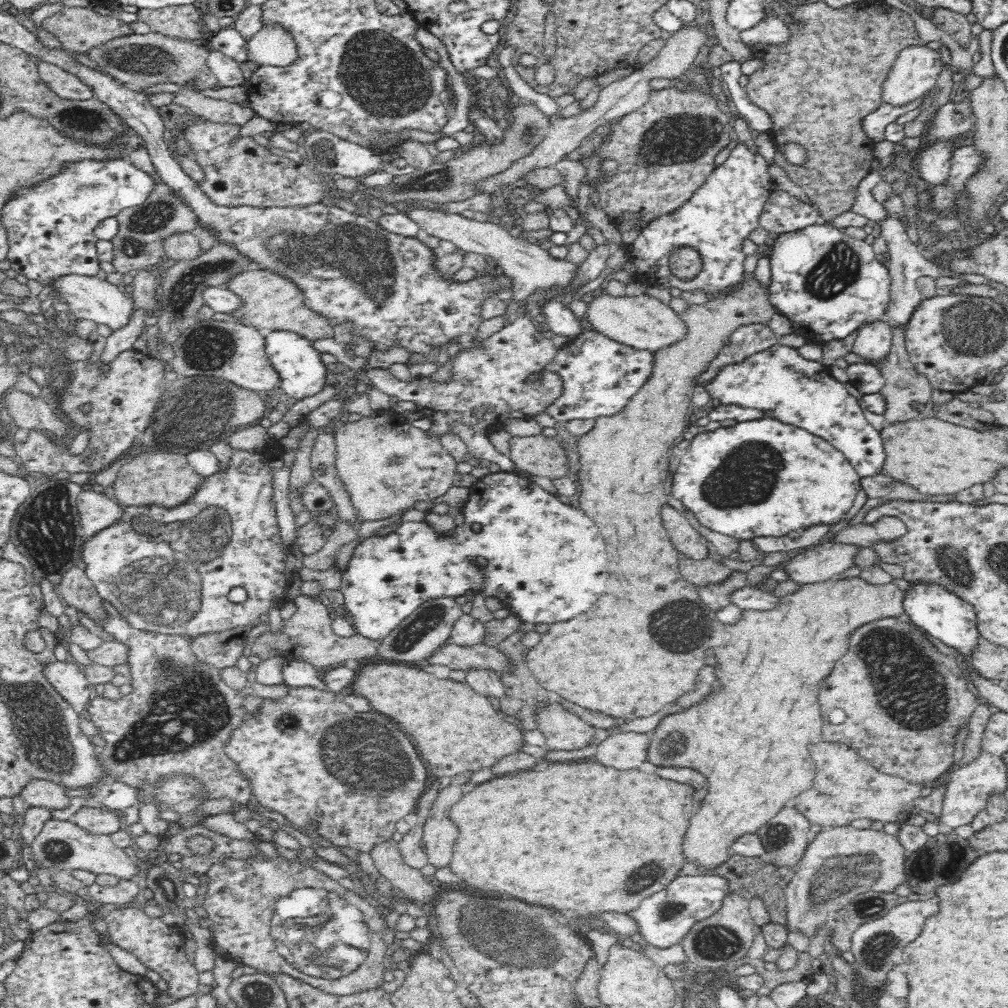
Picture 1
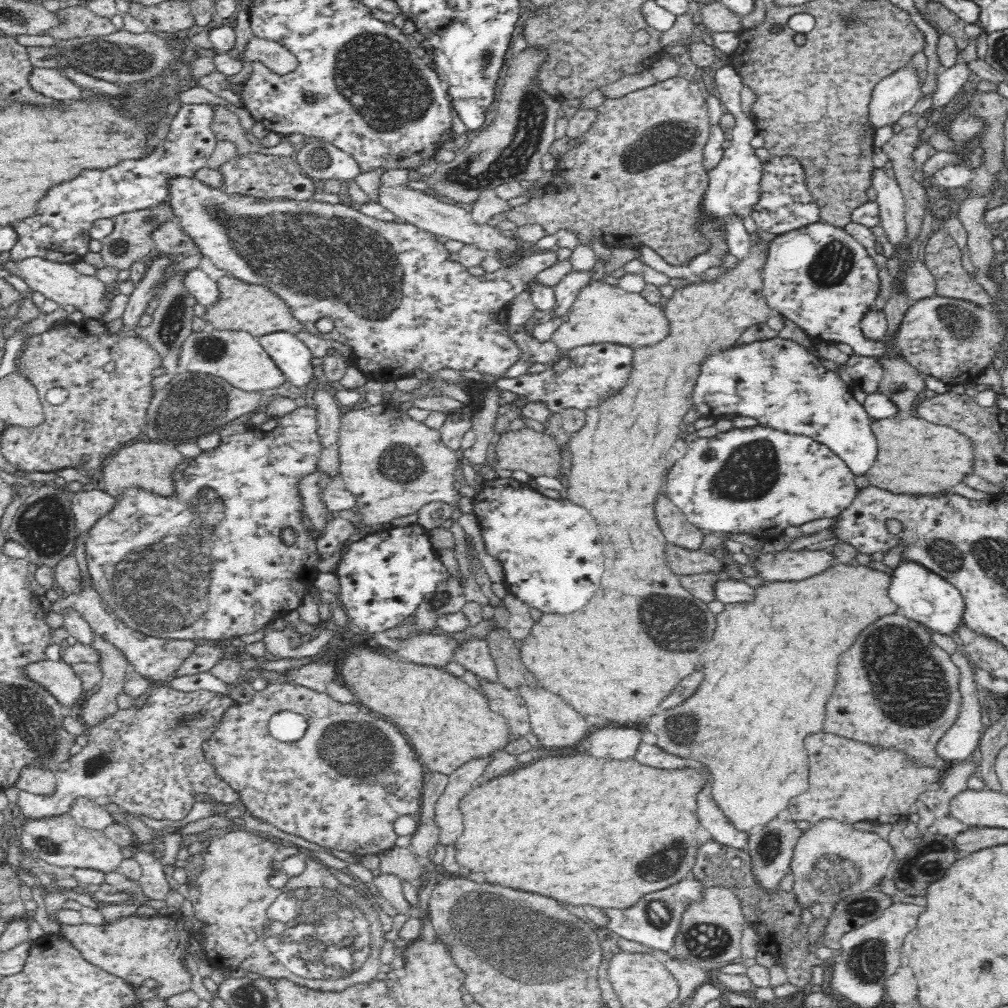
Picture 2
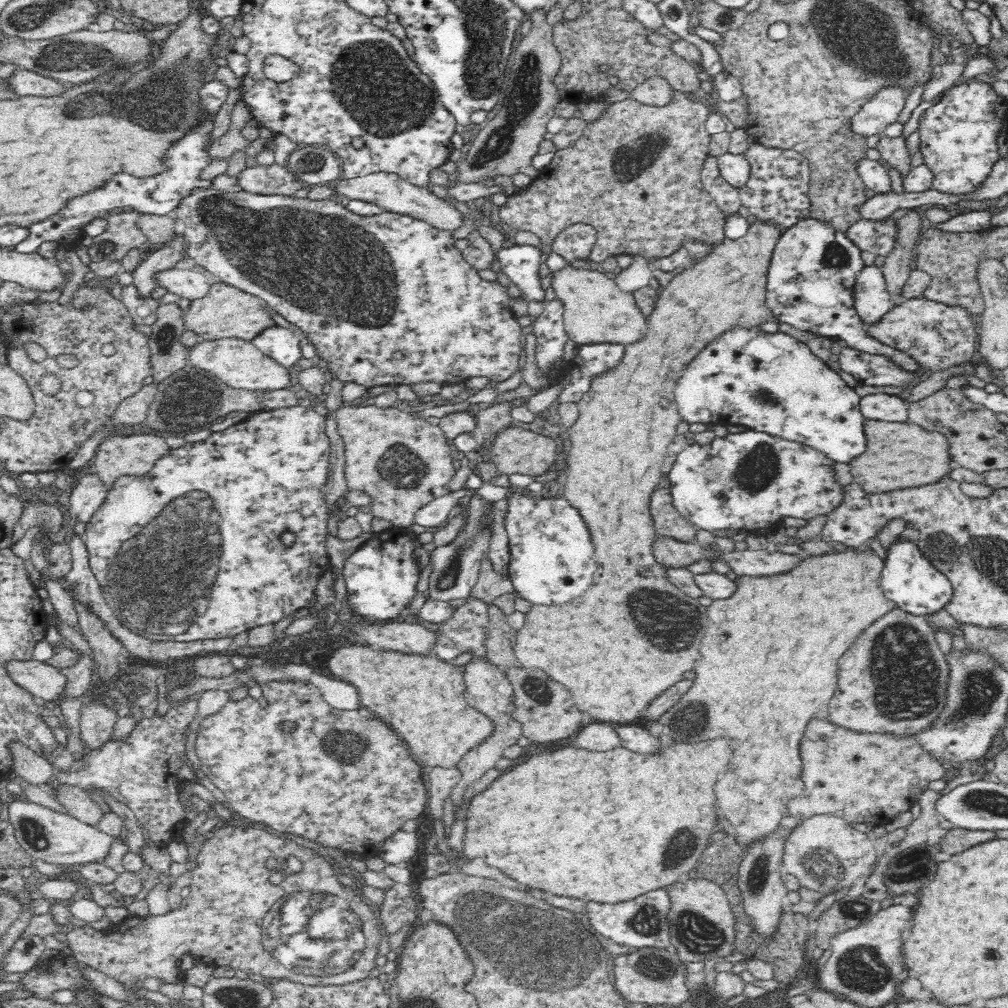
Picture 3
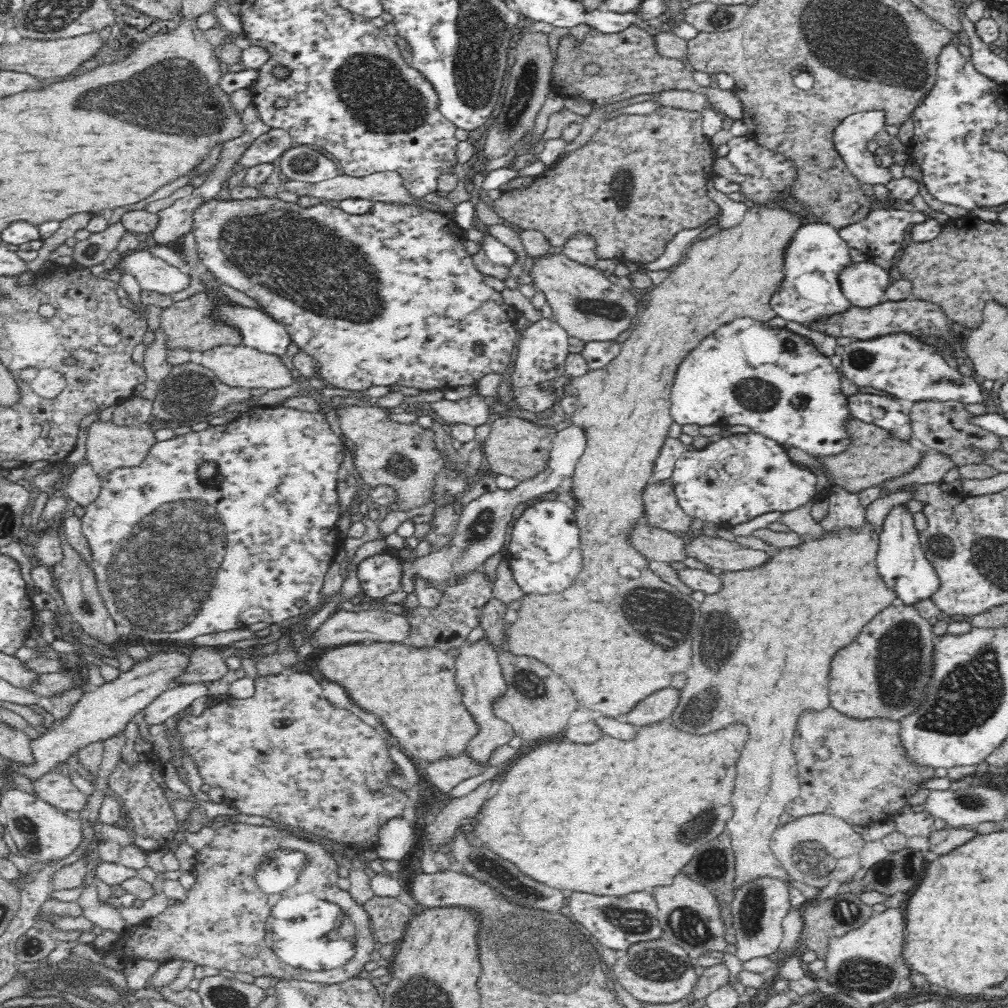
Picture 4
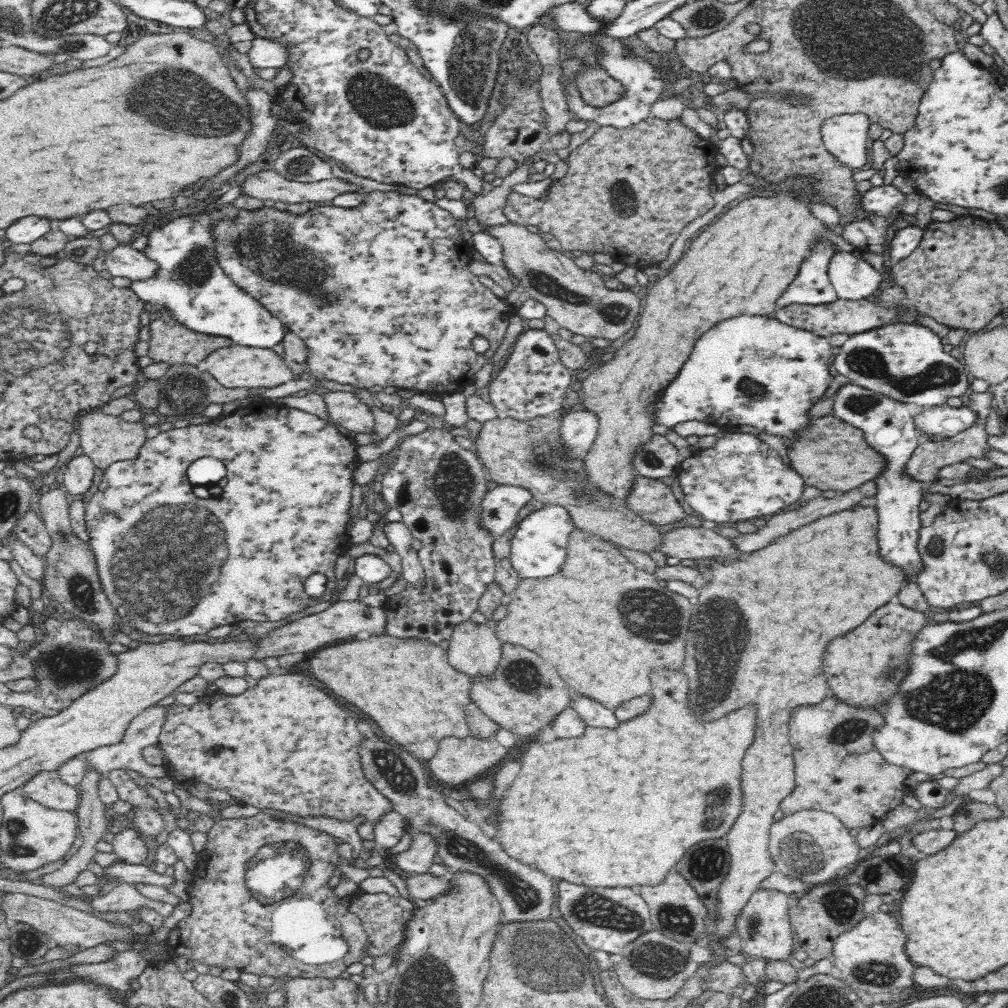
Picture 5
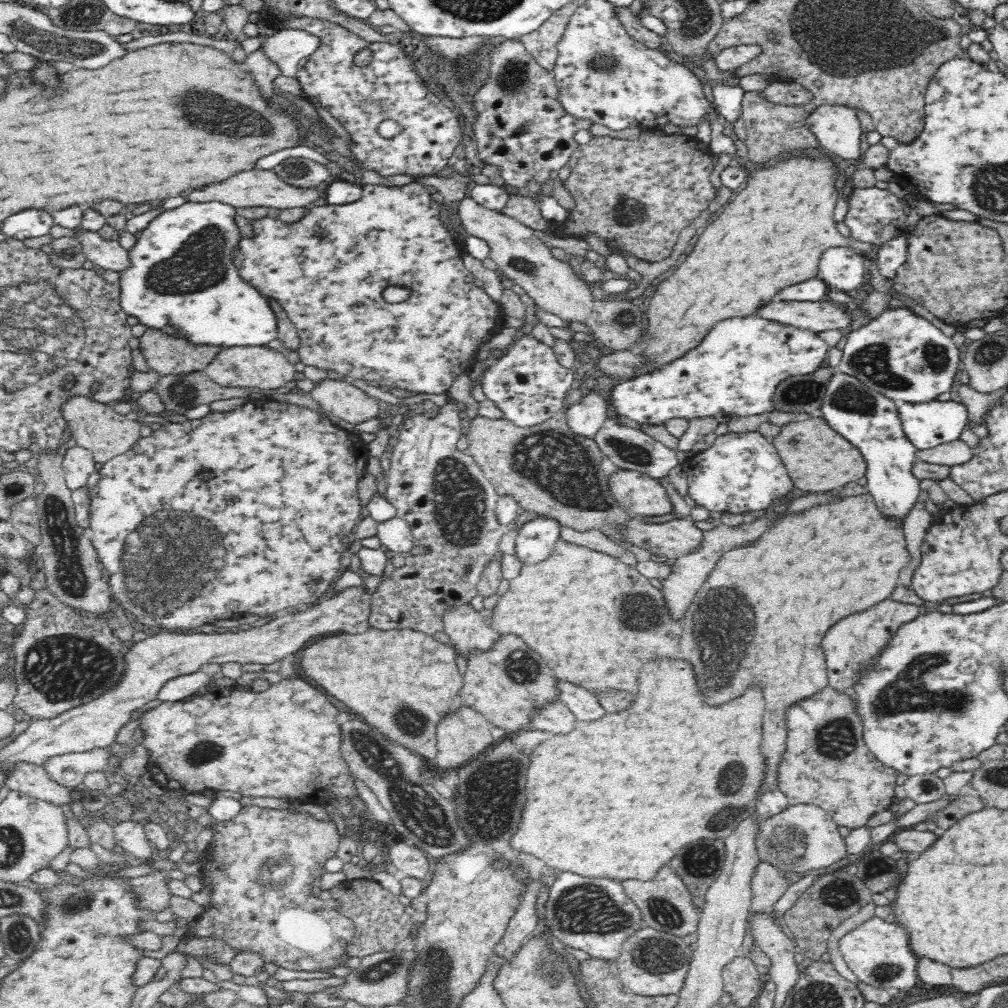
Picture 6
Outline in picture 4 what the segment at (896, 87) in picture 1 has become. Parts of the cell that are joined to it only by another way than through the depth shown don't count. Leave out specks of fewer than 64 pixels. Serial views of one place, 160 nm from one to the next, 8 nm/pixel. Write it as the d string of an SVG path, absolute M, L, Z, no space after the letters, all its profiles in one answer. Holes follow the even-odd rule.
M884 109L860 111L843 118L843 121L836 127L834 142L836 150L842 155L844 162L850 171L861 184L887 184L893 177L889 167L884 168L876 165L874 154L867 148L867 143L878 134L884 131L887 126L887 114Z

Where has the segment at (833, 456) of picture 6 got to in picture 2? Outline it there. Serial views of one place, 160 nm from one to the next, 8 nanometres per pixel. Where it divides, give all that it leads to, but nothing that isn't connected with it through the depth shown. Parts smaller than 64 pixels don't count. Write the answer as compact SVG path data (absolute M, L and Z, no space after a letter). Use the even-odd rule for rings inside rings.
M894 415L886 419L877 419L871 423L871 427L878 441L878 456L866 477L872 481L874 487L889 490L894 494L936 495L948 491L952 486L960 484L968 474L974 473L974 441L950 426L928 422L920 417Z

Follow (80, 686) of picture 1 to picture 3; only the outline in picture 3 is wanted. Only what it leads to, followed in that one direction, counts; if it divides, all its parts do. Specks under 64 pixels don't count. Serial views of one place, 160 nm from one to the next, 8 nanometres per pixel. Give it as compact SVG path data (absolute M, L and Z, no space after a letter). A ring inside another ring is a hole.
M36 659L8 662L8 673L16 684L48 702L57 703L68 686L62 670Z

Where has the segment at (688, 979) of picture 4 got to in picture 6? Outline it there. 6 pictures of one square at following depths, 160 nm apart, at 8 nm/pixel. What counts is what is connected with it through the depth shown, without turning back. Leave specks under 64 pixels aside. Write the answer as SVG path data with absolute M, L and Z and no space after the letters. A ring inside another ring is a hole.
M689 964L680 970L670 972L670 974L650 974L650 972L644 972L644 968L632 966L630 970L619 972L619 979L623 986L634 994L660 996L660 994L679 993L685 983L688 971Z

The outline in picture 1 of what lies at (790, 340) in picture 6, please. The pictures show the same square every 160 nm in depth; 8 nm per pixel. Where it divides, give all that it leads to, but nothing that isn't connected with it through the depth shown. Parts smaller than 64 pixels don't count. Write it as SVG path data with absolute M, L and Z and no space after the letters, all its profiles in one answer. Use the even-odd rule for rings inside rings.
M776 344L739 365L726 366L702 389L720 404L773 411L773 419L826 439L844 453L861 478L882 473L886 449L880 431L868 422L858 400L848 394L844 383L832 377L828 366L804 359L794 347Z

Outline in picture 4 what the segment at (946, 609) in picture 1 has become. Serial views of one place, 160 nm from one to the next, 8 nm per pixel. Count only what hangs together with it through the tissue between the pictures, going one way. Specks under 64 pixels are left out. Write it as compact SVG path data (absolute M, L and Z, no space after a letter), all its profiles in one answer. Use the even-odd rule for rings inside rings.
M903 504L894 506L886 516L879 534L877 568L888 590L906 606L916 606L938 594L942 581L935 566L927 559L919 541L919 531L914 527L912 512Z

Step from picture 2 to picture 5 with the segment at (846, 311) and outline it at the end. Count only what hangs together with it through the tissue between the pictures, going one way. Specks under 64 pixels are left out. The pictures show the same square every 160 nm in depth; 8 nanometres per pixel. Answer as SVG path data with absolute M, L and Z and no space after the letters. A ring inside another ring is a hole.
M817 235L809 244L804 262L800 264L796 278L778 298L778 309L793 305L832 305L839 300L830 283L828 272L830 260L839 254L840 247L826 235Z

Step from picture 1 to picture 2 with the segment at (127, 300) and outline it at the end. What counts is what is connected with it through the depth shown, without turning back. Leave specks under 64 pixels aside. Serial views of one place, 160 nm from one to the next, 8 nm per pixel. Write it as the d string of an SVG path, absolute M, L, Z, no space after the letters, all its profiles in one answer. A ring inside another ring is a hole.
M33 257L20 263L12 263L9 260L2 266L10 275L23 279L35 292L42 293L46 299L50 299L60 306L73 306L74 310L82 312L85 319L102 321L102 318L110 312L112 298L108 296L110 286L104 284L96 276L84 276L76 272L72 265L58 264Z

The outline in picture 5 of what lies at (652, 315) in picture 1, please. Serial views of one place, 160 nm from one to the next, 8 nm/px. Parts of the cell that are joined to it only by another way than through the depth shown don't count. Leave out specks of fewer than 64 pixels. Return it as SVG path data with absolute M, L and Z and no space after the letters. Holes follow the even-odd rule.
M508 222L487 229L482 227L482 231L488 231L502 243L504 266L532 299L546 306L547 314L560 328L580 334L586 340L602 338L614 341L634 327L640 314L641 295L632 290L608 290L604 284L605 276L580 268L572 258L550 249L538 233L522 225Z

